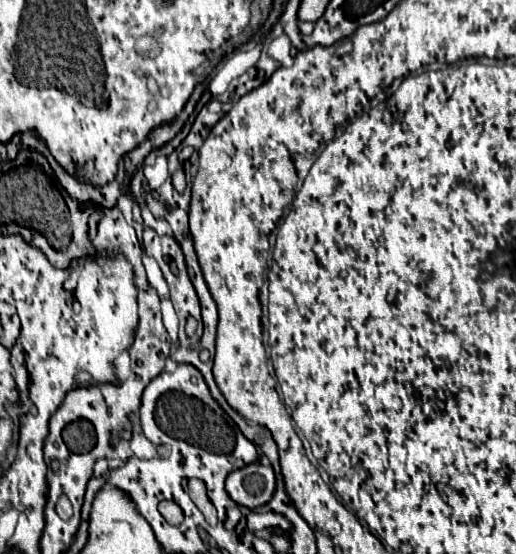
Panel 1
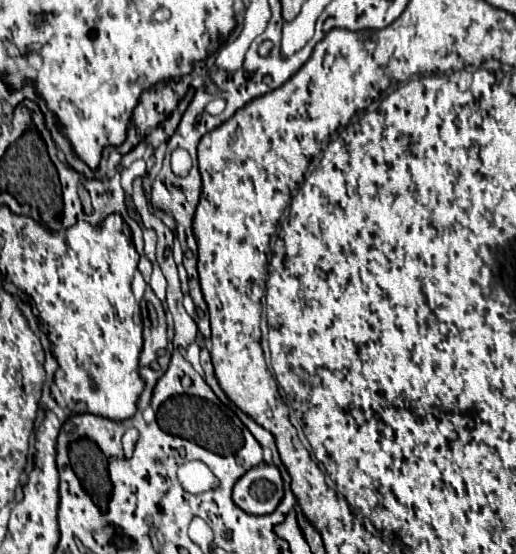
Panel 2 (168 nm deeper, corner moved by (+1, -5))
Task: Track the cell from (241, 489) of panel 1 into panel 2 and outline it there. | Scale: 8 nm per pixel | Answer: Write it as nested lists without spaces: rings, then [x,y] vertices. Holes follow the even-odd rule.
[[[274,464],[250,468],[234,486],[234,502],[248,514],[272,514],[282,502],[284,486],[280,470]]]

